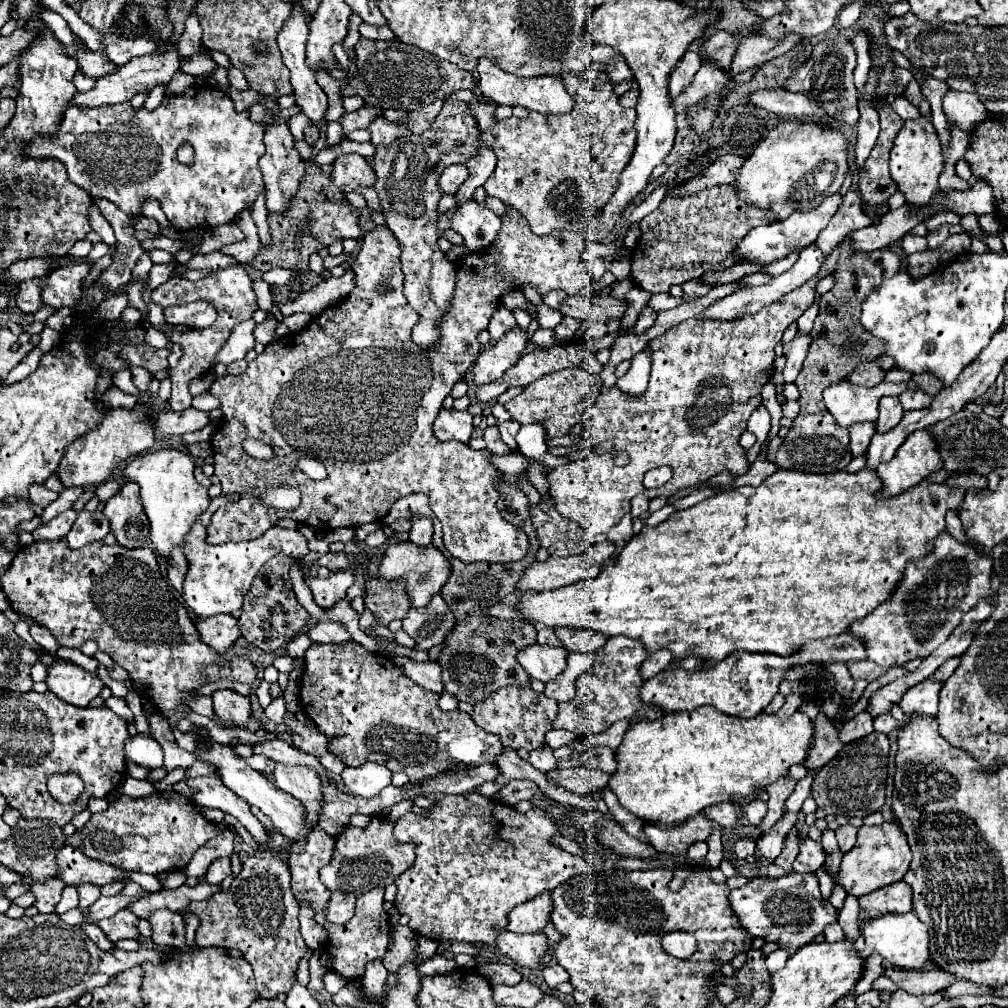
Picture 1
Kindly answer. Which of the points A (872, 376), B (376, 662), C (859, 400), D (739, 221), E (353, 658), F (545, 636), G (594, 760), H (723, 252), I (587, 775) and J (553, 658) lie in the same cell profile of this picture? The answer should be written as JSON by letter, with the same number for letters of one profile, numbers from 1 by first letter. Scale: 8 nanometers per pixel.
{"A":1,"B":2,"C":3,"D":4,"E":2,"F":5,"G":6,"H":4,"I":7,"J":8}

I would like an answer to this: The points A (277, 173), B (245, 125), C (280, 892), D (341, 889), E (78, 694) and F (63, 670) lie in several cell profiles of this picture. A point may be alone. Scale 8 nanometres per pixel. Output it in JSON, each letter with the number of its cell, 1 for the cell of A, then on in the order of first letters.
{"A":1,"B":2,"C":3,"D":4,"E":5,"F":5}

